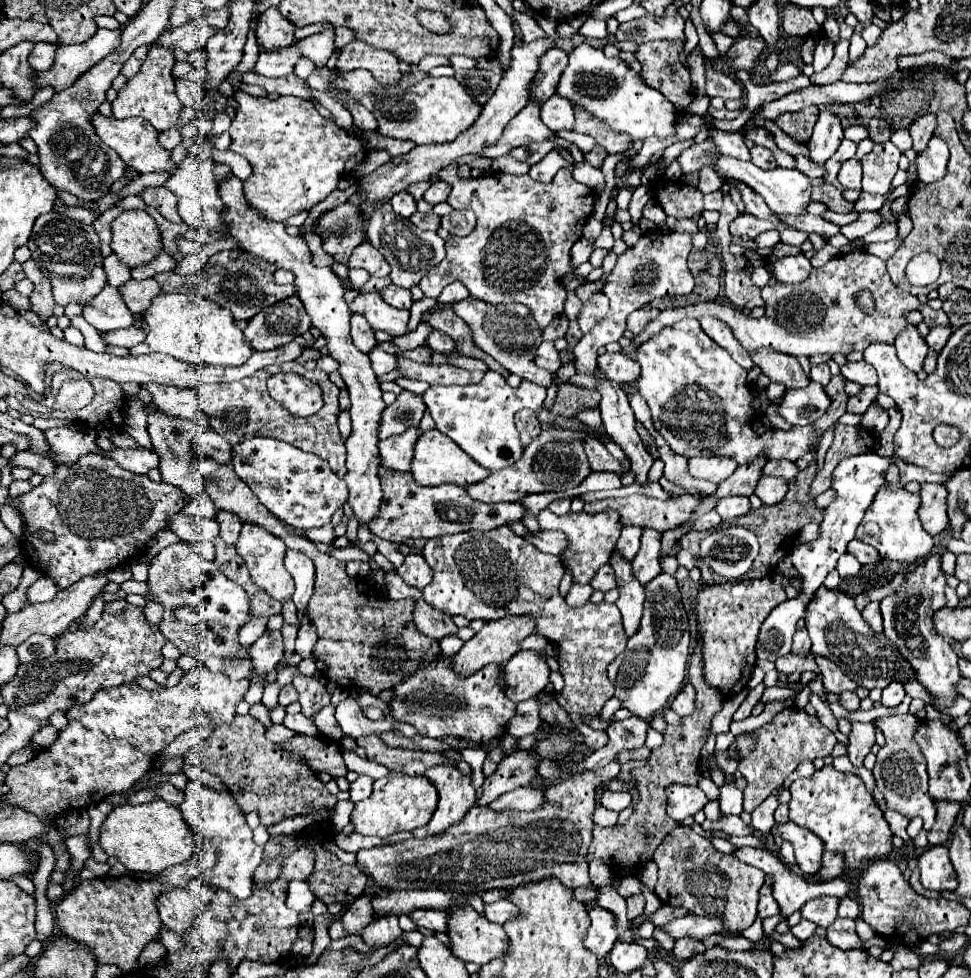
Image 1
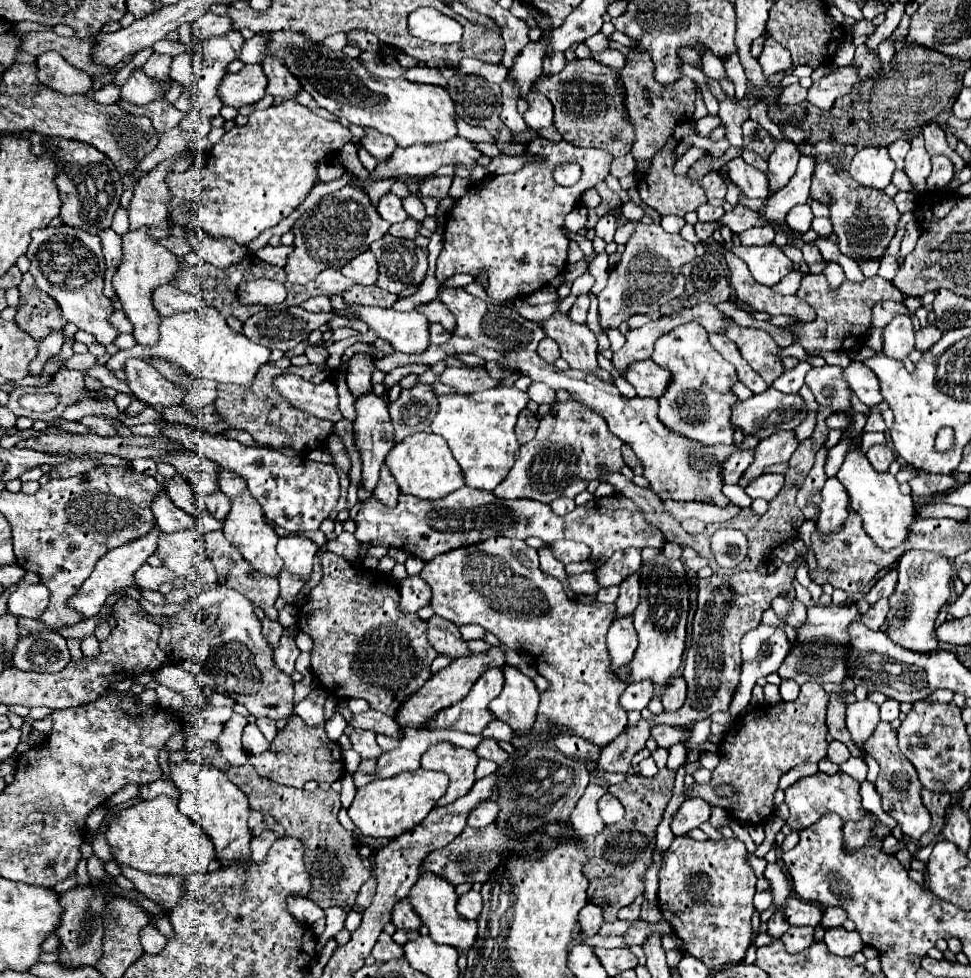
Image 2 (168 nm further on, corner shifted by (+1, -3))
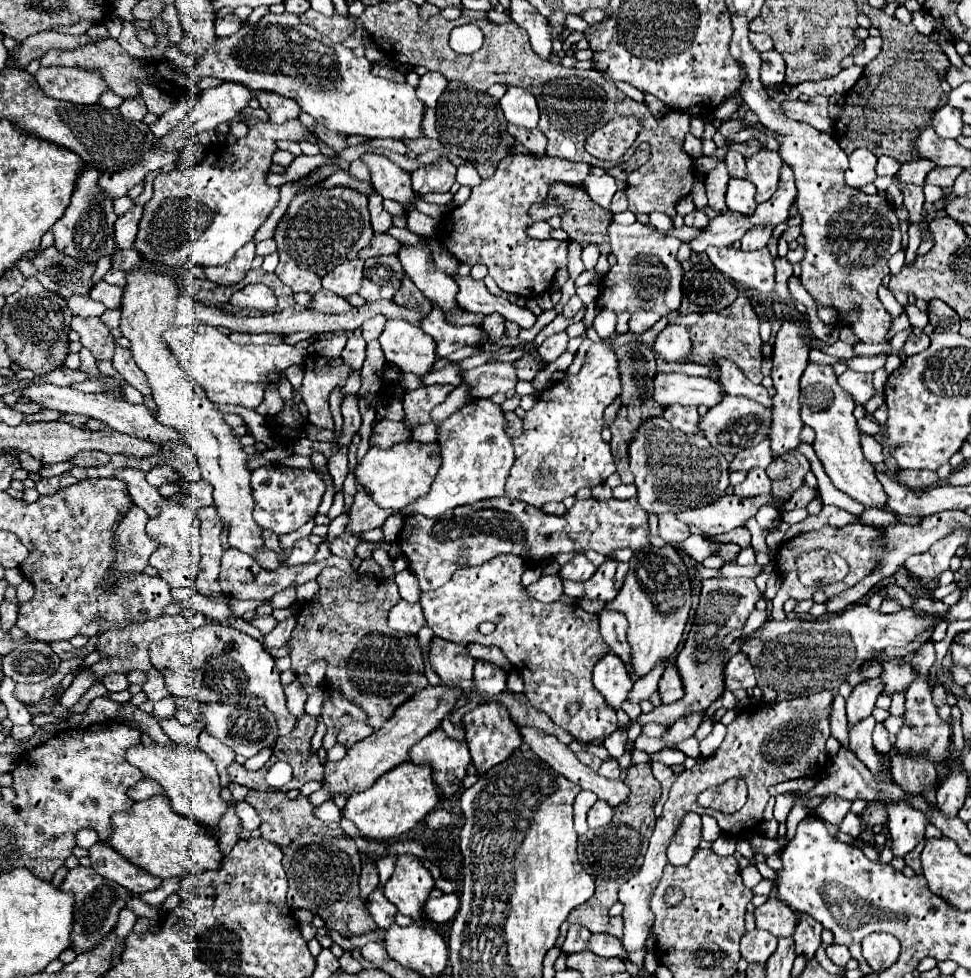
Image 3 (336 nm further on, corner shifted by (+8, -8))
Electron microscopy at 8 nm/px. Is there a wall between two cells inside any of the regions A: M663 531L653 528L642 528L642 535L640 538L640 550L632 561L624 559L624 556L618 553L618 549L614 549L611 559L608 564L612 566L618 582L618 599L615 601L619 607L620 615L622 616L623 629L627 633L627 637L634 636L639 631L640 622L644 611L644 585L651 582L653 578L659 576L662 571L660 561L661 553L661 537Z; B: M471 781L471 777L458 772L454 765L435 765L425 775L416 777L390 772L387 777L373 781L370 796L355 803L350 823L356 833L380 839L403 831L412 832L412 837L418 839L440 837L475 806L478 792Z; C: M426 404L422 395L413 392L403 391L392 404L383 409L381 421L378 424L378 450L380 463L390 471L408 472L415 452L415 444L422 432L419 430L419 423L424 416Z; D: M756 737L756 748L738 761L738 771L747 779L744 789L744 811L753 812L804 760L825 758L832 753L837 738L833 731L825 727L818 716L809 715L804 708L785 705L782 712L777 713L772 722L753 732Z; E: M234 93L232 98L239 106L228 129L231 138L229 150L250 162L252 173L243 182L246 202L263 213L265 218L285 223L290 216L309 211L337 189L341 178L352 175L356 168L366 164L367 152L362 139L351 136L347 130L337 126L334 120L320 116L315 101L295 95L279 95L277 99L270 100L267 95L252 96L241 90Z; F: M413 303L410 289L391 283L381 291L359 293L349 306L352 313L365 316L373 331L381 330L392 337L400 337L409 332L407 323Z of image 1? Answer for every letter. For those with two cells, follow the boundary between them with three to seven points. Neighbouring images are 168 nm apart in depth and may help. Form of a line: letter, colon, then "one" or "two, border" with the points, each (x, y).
A: two, border (631, 561), (631, 570), (643, 585)
B: two, border (425, 775), (424, 777), (437, 792), (436, 807), (426, 823), (411, 831)
C: two, border (417, 427), (409, 426), (401, 433), (391, 435), (379, 441)
D: one
E: one
F: two, border (379, 291), (379, 295), (391, 306), (408, 310)

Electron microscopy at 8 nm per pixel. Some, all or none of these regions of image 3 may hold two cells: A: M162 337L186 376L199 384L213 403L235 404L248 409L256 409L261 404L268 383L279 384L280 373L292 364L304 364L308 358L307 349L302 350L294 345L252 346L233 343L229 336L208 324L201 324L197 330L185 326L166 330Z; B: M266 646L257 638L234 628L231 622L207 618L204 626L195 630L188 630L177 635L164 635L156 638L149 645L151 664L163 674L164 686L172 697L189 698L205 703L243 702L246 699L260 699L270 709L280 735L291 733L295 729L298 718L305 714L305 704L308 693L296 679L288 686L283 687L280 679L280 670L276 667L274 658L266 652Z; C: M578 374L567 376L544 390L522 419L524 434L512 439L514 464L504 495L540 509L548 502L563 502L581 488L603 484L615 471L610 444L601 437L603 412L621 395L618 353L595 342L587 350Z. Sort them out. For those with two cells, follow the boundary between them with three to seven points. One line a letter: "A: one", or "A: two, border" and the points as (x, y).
A: one
B: two, border (284, 687), (286, 709), (297, 719)
C: one

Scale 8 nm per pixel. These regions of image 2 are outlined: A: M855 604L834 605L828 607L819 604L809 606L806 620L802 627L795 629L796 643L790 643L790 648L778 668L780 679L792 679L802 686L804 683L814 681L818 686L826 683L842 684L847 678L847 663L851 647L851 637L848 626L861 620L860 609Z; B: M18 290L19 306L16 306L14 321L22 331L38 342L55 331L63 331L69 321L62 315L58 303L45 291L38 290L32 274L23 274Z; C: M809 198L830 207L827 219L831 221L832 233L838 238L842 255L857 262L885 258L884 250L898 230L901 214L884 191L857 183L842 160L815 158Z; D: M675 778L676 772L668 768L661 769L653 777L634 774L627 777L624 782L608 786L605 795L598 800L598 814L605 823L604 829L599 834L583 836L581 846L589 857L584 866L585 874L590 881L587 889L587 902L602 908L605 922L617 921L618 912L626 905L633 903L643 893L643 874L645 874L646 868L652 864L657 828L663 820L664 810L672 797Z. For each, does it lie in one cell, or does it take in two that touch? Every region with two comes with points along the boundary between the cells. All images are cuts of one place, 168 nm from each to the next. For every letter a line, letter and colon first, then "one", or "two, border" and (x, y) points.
A: one
B: one
C: one
D: two, border (606, 792), (609, 792), (621, 804), (624, 813), (623, 817), (616, 822), (605, 825)

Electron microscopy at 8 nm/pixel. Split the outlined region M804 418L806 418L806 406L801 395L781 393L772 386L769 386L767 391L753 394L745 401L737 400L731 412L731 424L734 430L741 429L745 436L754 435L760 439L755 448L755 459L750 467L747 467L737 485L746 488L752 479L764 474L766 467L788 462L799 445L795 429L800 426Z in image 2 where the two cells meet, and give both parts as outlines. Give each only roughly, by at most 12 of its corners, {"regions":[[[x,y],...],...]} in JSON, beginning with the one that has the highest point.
{"regions":[[[772,386],[737,400],[734,430],[760,442],[797,429],[806,418],[801,395]],[[780,430],[755,448],[755,459],[737,485],[775,463],[786,463],[797,449],[795,430]]]}

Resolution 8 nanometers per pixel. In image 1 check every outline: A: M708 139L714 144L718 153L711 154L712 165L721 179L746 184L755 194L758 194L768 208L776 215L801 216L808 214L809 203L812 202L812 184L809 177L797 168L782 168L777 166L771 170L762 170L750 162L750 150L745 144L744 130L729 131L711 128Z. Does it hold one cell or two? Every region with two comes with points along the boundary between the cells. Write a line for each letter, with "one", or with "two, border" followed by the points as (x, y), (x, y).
A: two, border (718, 153), (734, 157), (749, 161)

